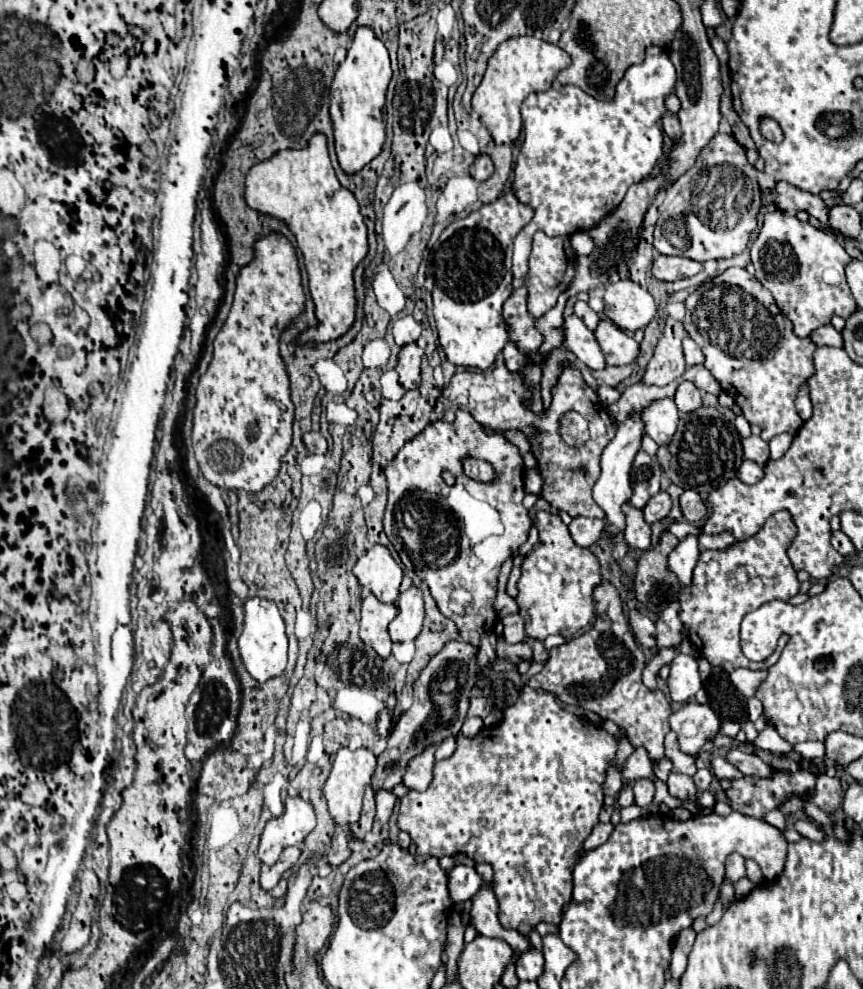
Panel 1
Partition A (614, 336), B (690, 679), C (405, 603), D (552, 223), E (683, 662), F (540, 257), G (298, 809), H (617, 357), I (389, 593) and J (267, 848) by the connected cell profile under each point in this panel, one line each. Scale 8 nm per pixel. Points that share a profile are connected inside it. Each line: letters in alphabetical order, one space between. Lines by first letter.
A H
B E
C
D
F
G J
I

